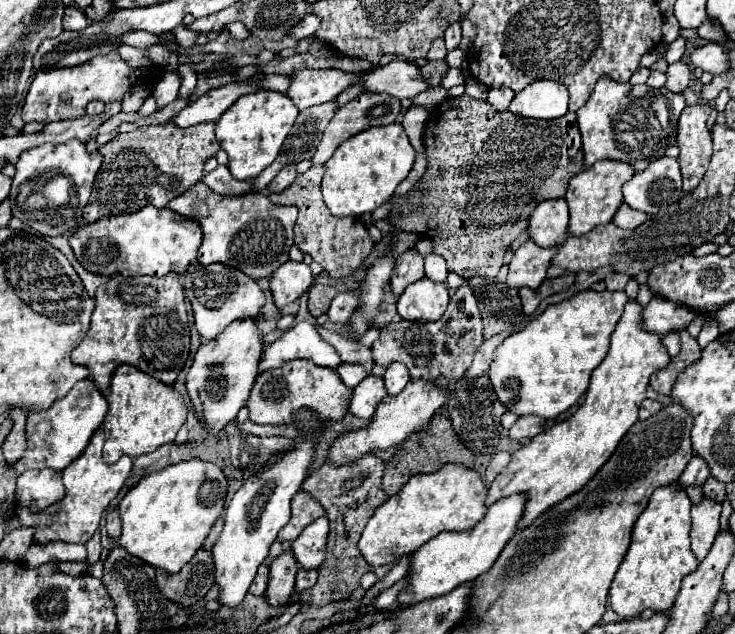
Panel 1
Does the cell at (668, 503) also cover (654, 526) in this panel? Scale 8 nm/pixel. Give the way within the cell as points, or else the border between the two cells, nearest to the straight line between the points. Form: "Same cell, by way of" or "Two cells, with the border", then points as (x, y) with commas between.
Same cell, by way of (661, 515)

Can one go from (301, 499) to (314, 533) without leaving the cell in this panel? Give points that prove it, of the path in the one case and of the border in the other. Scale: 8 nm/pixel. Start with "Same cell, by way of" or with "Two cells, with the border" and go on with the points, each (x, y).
Two cells, with the border (289, 544), (294, 542), (310, 523), (313, 523), (318, 517), (325, 516)

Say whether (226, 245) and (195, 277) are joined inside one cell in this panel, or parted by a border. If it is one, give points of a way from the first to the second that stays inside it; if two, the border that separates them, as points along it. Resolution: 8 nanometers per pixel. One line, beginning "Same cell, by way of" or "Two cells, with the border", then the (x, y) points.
Two cells, with the border (196, 261), (203, 263), (203, 266), (224, 263), (224, 265), (238, 268), (242, 273), (246, 273), (246, 275), (256, 280)

